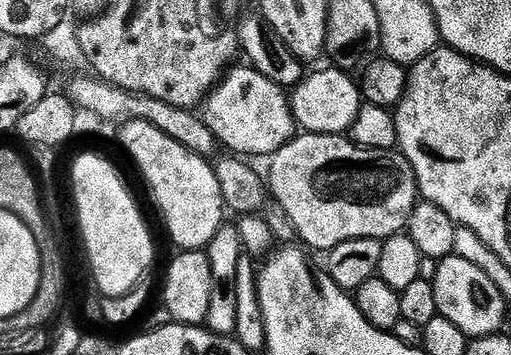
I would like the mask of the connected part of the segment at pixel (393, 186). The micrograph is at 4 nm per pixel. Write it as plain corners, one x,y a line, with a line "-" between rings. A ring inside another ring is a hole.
303,133
283,146
270,160
269,191
274,202
275,199
279,202
276,203
278,210
287,215
295,226
298,238
307,242
308,248
331,251
334,247
342,248
353,239
386,241
398,236
402,232
399,230
410,224
411,214
421,199
419,182
409,161
402,153
395,156
394,163
386,154
363,150
343,135

